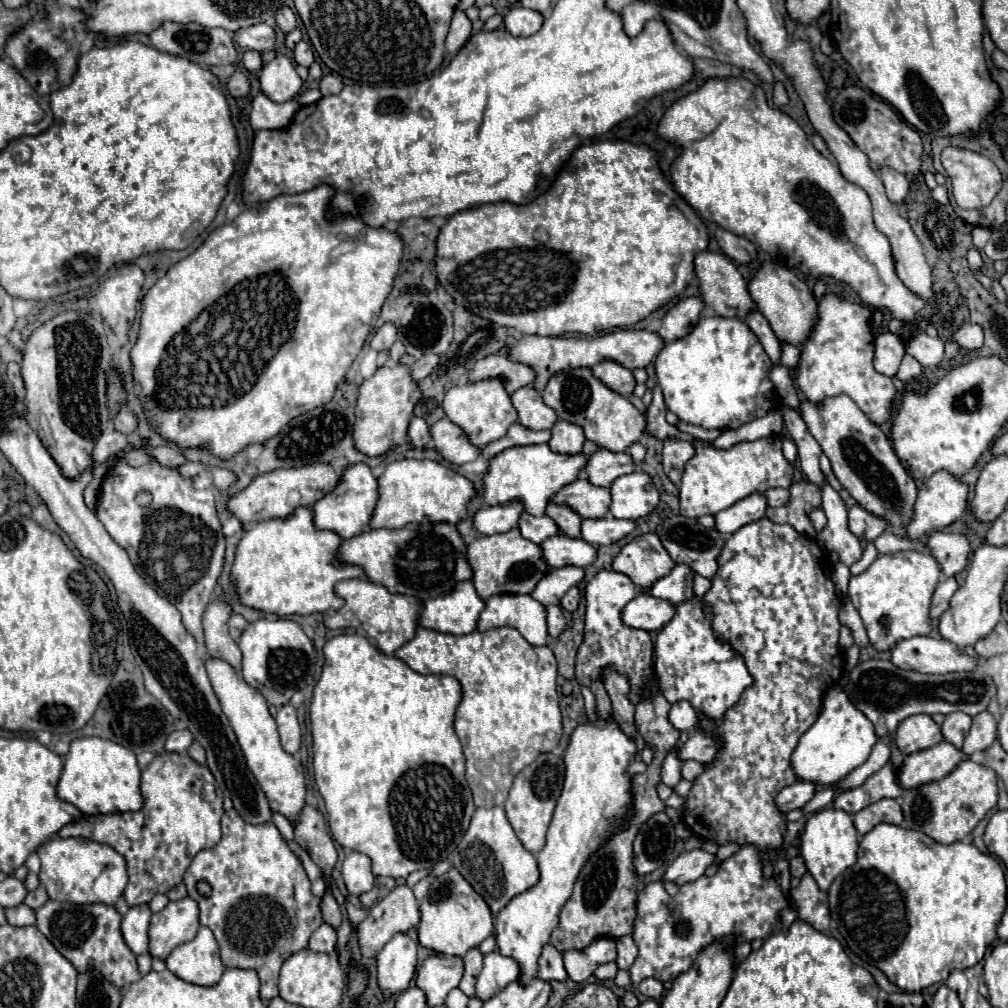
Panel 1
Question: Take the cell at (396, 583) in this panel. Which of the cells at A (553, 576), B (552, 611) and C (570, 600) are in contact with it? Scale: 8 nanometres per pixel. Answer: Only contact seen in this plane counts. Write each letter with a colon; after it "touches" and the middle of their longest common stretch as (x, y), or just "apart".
A: apart
B: apart
C: apart

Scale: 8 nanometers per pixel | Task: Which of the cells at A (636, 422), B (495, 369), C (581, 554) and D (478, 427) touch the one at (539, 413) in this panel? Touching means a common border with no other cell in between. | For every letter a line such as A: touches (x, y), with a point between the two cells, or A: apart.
A: touches (549, 405)
B: touches (519, 388)
C: apart
D: touches (513, 407)

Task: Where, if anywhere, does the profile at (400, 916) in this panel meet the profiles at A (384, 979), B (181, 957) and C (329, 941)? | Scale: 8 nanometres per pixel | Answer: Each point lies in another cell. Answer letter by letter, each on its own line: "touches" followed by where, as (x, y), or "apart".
A: touches (389, 940)
B: apart
C: apart

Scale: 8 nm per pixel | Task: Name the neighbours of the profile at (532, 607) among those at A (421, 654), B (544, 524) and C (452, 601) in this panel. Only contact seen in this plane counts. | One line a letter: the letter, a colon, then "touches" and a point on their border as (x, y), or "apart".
A: touches (517, 631)
B: apart
C: touches (478, 615)

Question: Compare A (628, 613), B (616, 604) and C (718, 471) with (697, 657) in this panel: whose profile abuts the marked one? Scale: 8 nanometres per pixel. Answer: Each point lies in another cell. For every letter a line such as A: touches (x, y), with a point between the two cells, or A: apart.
A: touches (668, 621)
B: touches (652, 657)
C: apart

